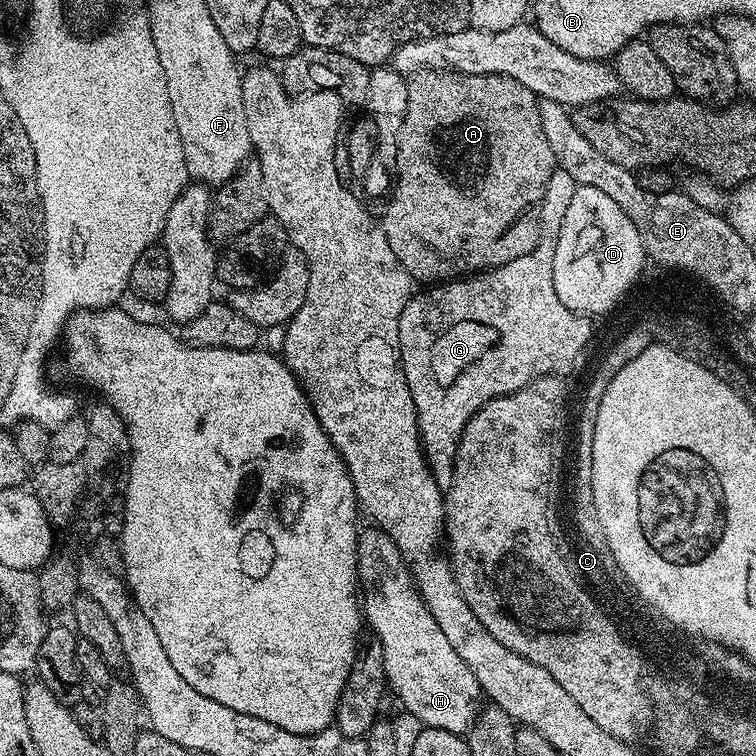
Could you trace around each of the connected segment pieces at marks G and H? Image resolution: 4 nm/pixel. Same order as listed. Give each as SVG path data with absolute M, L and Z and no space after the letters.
M555 168L550 174L550 182L546 182L546 194L542 198L542 210L540 211L540 241L530 250L530 254L522 254L522 258L514 258L514 262L506 262L506 266L489 268L486 272L478 272L471 276L465 276L458 280L441 282L427 290L417 291L412 299L406 302L402 310L402 318L398 322L398 342L400 343L400 364L404 367L404 377L410 386L410 394L414 398L416 407L416 417L420 427L420 443L424 446L424 456L428 459L428 466L432 470L432 476L442 486L447 486L452 482L452 467L456 464L456 451L462 438L462 430L466 430L466 422L482 406L486 406L492 400L497 400L500 396L505 396L511 392L516 392L520 388L526 387L542 376L558 376L571 373L577 367L582 353L587 349L589 340L594 333L593 321L589 317L570 310L562 306L562 298L554 290L554 250L558 242L558 234L562 230L562 218L566 214L566 206L570 206L570 198L574 198L574 190L577 185L566 170Z
M369 527L369 532L361 531L356 541L356 574L358 588L362 593L362 616L370 627L371 635L382 642L384 655L384 673L388 679L388 688L396 691L404 708L425 728L450 730L467 733L478 715L476 703L482 700L482 693L474 674L470 674L470 666L458 658L454 646L450 646L446 634L438 630L438 622L434 622L434 614L428 611L420 590L416 586L412 570L404 560L404 555L390 537L379 528Z

